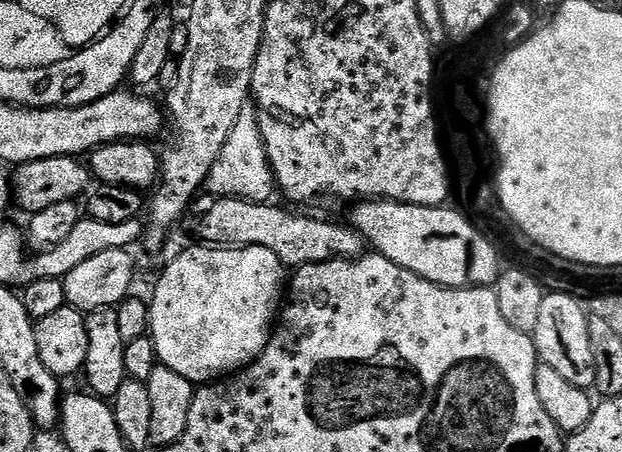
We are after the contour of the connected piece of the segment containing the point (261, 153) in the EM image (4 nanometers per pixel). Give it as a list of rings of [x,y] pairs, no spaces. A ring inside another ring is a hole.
[[[252,103],[243,106],[243,110],[232,127],[227,142],[223,145],[222,153],[218,160],[211,166],[207,188],[214,193],[214,197],[236,196],[239,200],[255,200],[269,202],[274,199],[275,181],[273,168],[265,153],[265,143],[259,134],[259,122],[257,121],[257,109]]]

